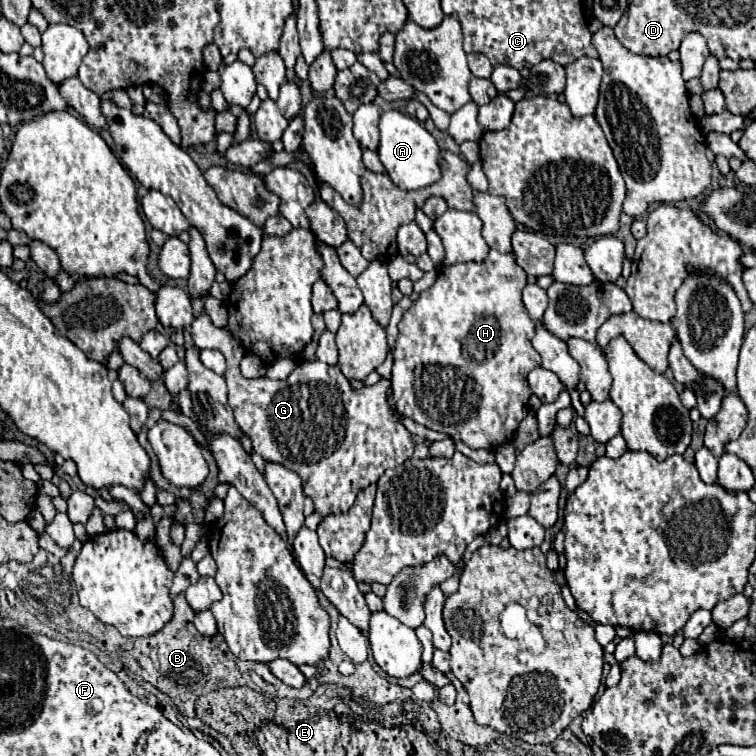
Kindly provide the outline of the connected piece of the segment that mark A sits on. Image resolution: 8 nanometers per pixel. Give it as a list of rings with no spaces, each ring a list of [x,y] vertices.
[[[386,111],[382,113],[380,119],[380,147],[378,147],[380,161],[390,175],[392,183],[400,189],[424,189],[432,183],[436,183],[442,173],[440,173],[440,147],[436,139],[424,129],[424,125],[408,117],[400,111]]]

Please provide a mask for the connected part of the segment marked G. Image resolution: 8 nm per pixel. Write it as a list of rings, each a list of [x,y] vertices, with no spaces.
[[[206,313],[194,319],[192,339],[198,349],[218,349],[226,357],[224,379],[228,383],[228,403],[234,409],[236,423],[242,429],[248,429],[254,451],[260,453],[264,461],[280,463],[302,477],[304,495],[314,501],[316,513],[320,513],[322,517],[330,513],[346,513],[352,507],[360,489],[376,483],[386,469],[394,469],[396,465],[402,465],[406,459],[412,457],[412,435],[406,431],[406,427],[398,423],[386,403],[386,391],[390,389],[388,379],[380,379],[372,387],[352,389],[338,365],[326,365],[316,359],[302,361],[282,381],[274,381],[268,377],[244,379],[240,373],[240,341],[236,341],[236,337],[232,337],[232,333],[228,333],[226,329],[214,327]]]

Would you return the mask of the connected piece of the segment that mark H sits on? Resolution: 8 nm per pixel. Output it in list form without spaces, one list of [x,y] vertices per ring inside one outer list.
[[[490,249],[488,257],[482,263],[460,263],[460,265],[450,265],[444,267],[436,279],[436,283],[422,291],[420,297],[412,303],[412,307],[408,311],[404,311],[402,321],[398,323],[398,337],[396,337],[396,347],[394,347],[394,365],[392,365],[392,393],[394,393],[394,401],[396,401],[396,409],[410,417],[412,421],[434,429],[434,431],[442,431],[446,435],[450,435],[452,439],[460,439],[464,441],[470,449],[488,449],[494,451],[498,449],[502,443],[512,441],[514,431],[518,429],[520,421],[528,415],[528,399],[532,395],[532,389],[528,387],[528,373],[532,369],[536,369],[540,365],[540,355],[538,351],[532,347],[532,337],[536,333],[536,323],[530,319],[528,311],[522,305],[522,289],[526,287],[528,275],[524,273],[524,269],[520,269],[516,265],[516,255],[514,253],[500,253],[496,249]]]

